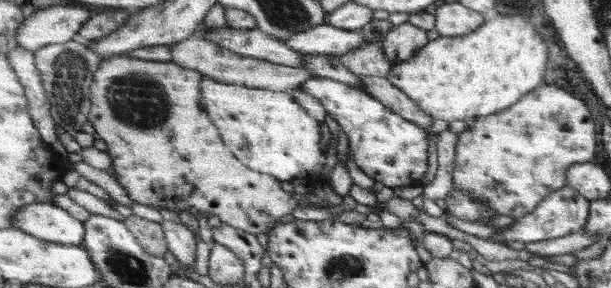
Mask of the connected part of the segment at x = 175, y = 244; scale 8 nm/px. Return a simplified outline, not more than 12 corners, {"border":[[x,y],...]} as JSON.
{"border":[[161,220],[169,250],[191,268],[197,256],[193,232],[175,220]]}

